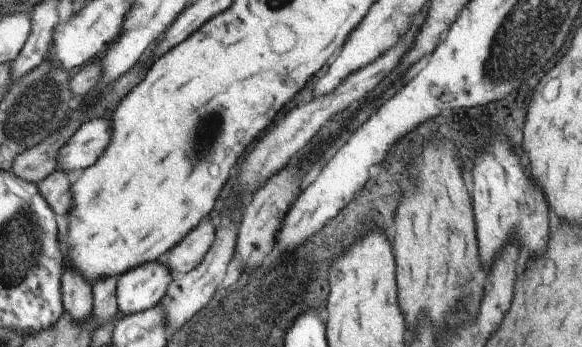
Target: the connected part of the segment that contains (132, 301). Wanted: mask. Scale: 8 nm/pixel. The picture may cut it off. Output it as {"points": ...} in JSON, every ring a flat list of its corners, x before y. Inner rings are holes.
{"points":[[152,261,123,272,115,286,117,308,131,315,161,302,173,275,165,264]]}

